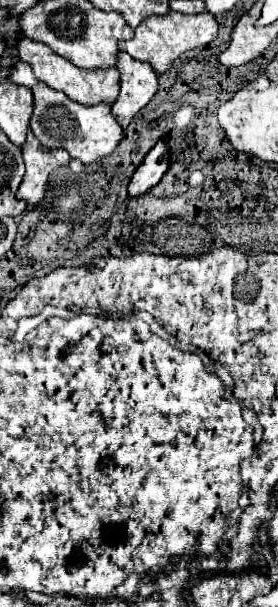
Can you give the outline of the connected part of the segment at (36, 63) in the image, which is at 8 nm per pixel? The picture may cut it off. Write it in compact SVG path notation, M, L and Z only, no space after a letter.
M21 38L17 44L17 50L19 50L19 60L27 62L33 68L33 74L41 82L47 82L47 84L51 84L51 88L65 92L71 100L75 100L79 104L85 104L85 106L93 106L99 102L113 104L117 94L119 94L119 72L117 72L117 68L97 68L97 70L77 68L69 60L55 56L49 48L45 48L45 44L35 42L31 38Z

